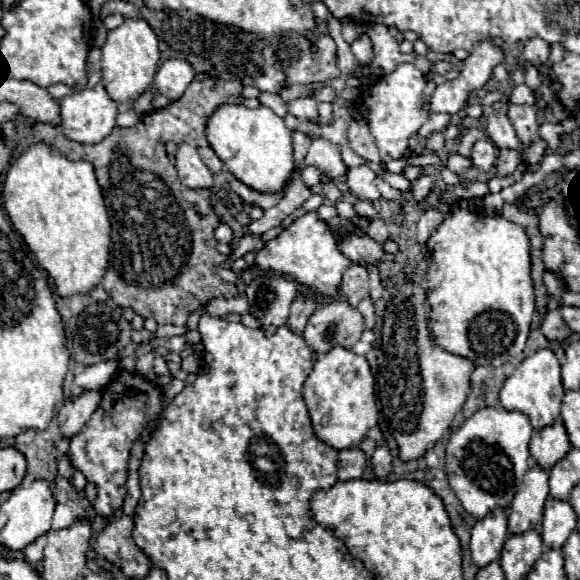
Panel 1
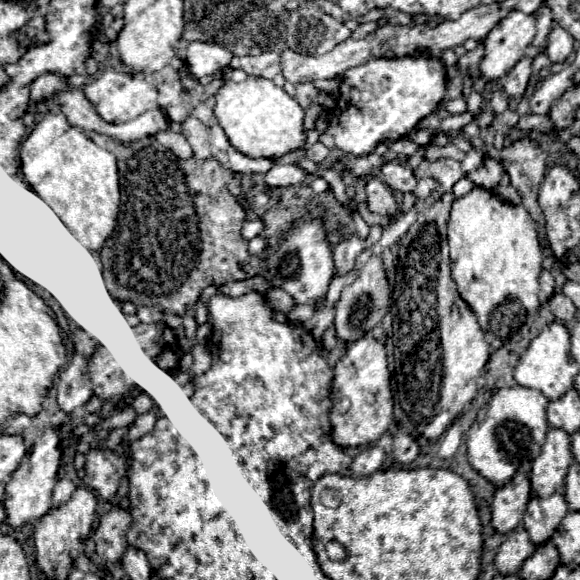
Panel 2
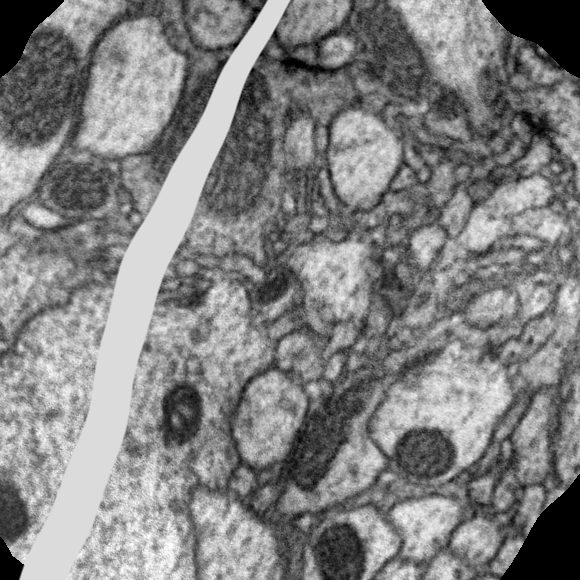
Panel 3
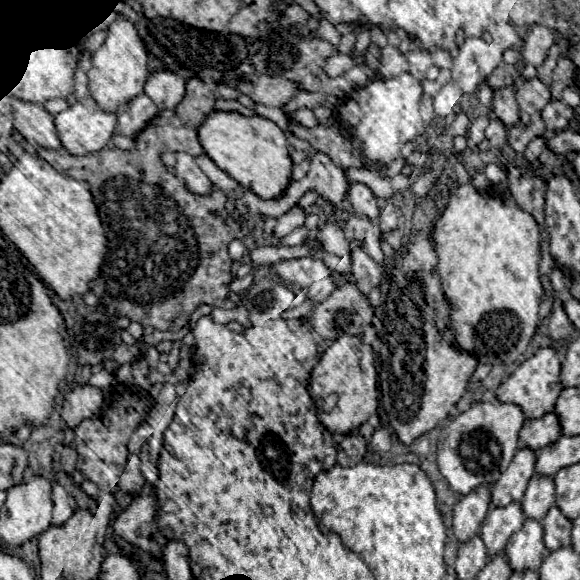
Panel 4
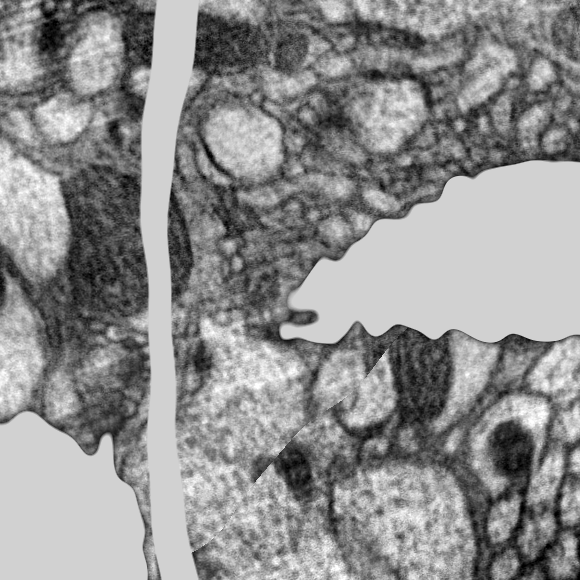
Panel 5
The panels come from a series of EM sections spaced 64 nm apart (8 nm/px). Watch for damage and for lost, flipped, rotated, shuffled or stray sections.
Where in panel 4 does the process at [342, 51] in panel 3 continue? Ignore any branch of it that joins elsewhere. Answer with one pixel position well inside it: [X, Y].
[164, 89]

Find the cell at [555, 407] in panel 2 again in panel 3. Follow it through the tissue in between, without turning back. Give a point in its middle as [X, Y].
[396, 578]

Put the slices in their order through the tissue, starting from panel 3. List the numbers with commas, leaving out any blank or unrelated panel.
3, 1, 4, 5, 2

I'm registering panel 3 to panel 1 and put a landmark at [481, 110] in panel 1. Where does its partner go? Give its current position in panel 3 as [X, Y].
[571, 260]

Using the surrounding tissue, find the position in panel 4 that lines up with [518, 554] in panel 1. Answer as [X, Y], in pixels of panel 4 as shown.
[497, 531]

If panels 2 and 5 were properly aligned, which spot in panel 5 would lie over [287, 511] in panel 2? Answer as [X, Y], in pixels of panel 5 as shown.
[305, 497]

